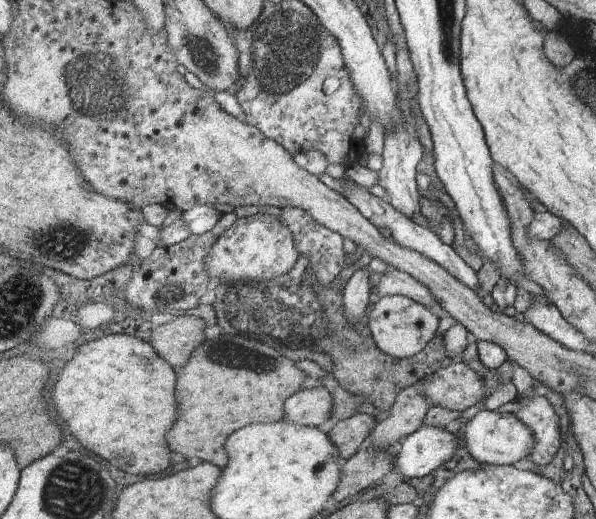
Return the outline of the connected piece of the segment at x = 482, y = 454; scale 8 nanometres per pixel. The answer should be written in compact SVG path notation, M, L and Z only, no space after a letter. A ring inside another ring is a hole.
M481 410L461 429L460 442L479 464L513 465L525 460L536 446L535 433L513 413Z

